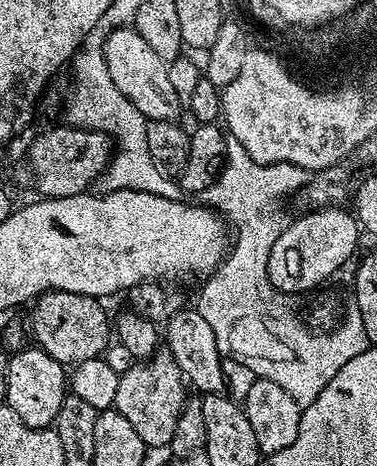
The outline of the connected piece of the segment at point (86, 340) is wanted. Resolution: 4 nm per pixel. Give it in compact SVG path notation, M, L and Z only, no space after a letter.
M46 291L39 295L29 308L28 331L33 342L63 365L77 365L99 358L112 342L112 319L98 303L101 302L93 295L67 291Z

